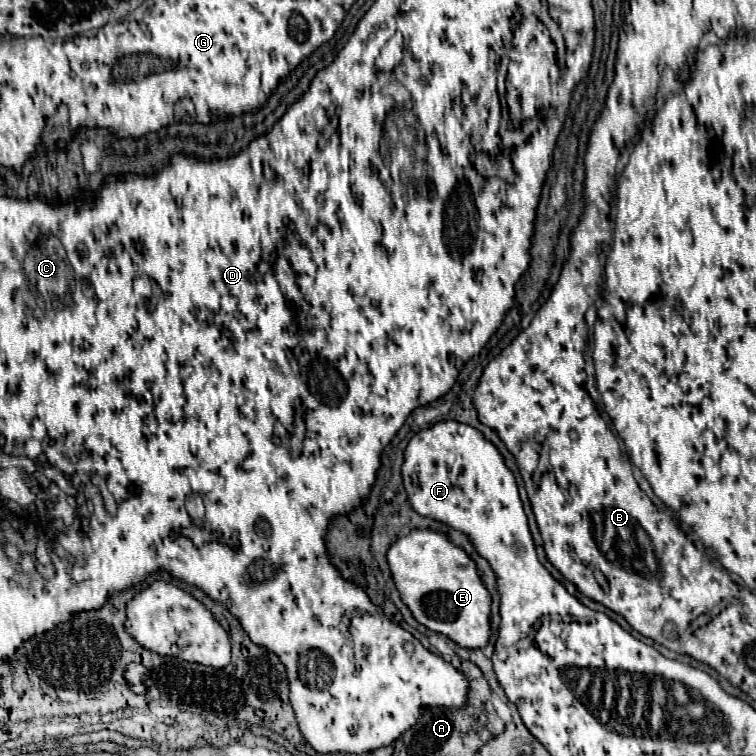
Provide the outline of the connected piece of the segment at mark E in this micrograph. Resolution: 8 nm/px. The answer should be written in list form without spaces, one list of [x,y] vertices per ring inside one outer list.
[[[412,530],[410,534],[402,536],[388,548],[388,566],[392,572],[392,580],[396,590],[400,592],[402,602],[408,606],[412,616],[432,632],[448,636],[462,648],[484,648],[490,638],[490,594],[484,588],[476,564],[456,548],[444,534],[436,534],[432,530]]]

